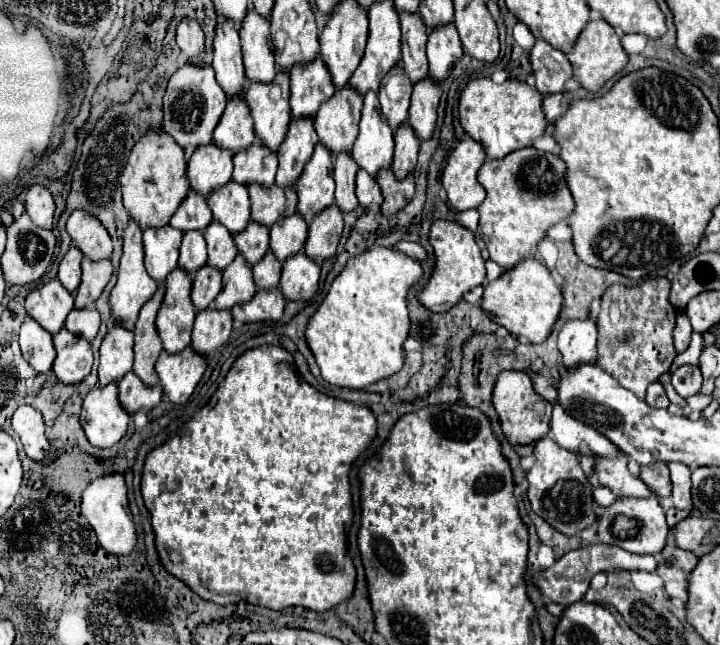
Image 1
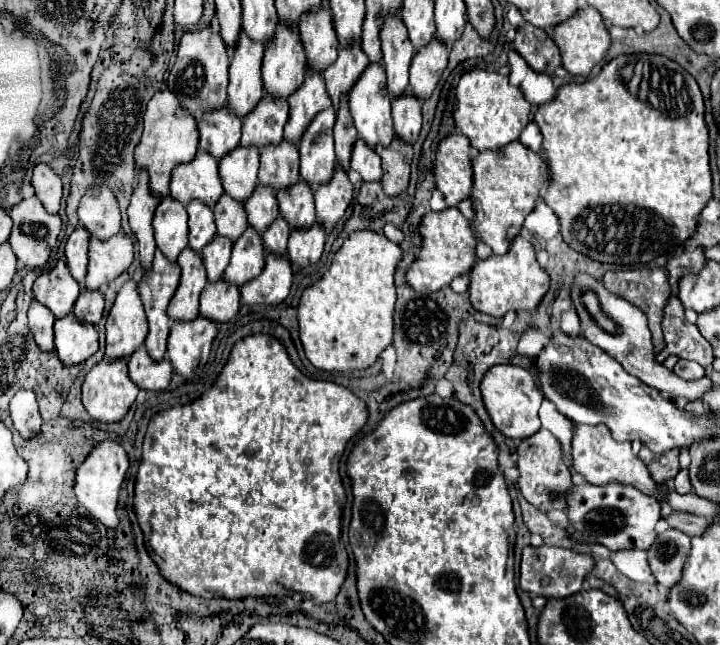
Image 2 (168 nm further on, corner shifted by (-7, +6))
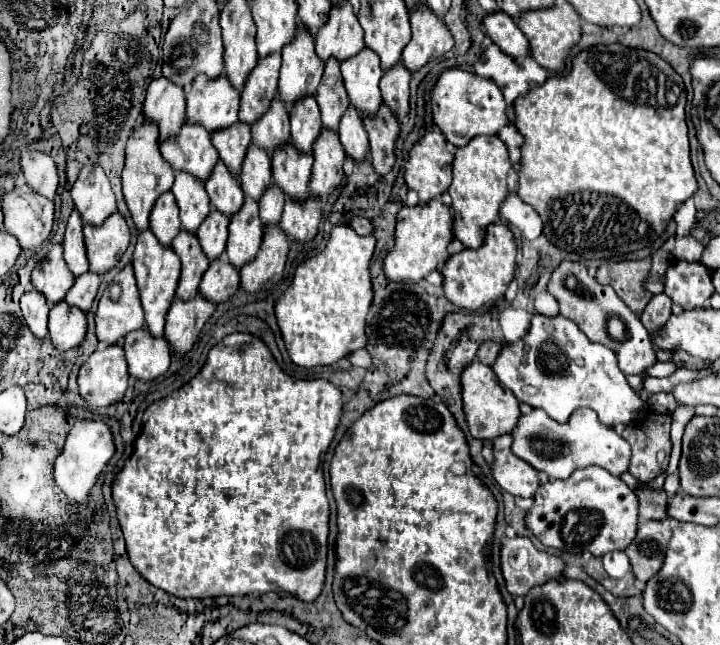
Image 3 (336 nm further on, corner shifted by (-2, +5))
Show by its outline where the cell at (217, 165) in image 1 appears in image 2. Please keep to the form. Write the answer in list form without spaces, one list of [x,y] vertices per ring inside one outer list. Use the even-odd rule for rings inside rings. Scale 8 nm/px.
[[[227,107],[209,111],[197,119],[199,123],[199,151],[207,151],[217,161],[231,153],[241,139],[241,121],[233,117]]]

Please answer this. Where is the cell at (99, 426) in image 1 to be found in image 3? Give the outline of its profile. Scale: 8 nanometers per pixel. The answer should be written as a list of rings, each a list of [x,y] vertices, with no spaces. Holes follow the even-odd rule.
[[[118,344],[102,346],[90,354],[78,374],[80,396],[92,406],[120,402],[128,388],[128,366]]]

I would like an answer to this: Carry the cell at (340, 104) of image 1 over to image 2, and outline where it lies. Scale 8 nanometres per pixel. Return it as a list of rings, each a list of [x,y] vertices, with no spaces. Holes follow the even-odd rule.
[[[353,45],[349,49],[339,49],[337,61],[325,69],[323,79],[335,111],[339,109],[339,99],[343,95],[349,95],[351,87],[359,81],[365,67],[369,67],[367,55],[361,51],[359,45]]]

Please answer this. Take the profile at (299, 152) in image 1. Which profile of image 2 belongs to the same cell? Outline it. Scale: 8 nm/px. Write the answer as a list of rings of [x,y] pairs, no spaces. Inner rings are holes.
[[[307,69],[303,85],[289,97],[289,119],[285,123],[285,141],[297,145],[303,139],[303,131],[311,125],[311,119],[323,109],[331,107],[331,99],[327,97],[323,77],[311,69]]]

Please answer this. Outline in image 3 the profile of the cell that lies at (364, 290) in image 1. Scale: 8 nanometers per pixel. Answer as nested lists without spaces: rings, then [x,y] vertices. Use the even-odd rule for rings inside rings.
[[[334,226],[326,248],[320,254],[298,264],[292,284],[274,304],[276,322],[280,326],[288,356],[294,364],[304,368],[328,366],[346,358],[350,352],[366,346],[364,326],[366,326],[366,314],[372,300],[372,284],[370,284],[368,266],[374,254],[374,246],[376,246],[376,240],[372,234],[360,236],[350,226]]]

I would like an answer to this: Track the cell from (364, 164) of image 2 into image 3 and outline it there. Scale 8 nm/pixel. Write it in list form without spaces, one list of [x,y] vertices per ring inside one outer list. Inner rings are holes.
[[[348,106],[346,114],[340,120],[338,136],[340,136],[340,142],[342,142],[342,146],[350,158],[354,158],[354,160],[366,158],[368,136],[364,130],[364,124],[362,124],[362,116],[358,116],[356,108]]]

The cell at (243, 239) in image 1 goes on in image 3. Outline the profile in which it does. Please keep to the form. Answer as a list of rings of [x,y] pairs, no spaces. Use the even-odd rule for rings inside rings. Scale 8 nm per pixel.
[[[250,144],[250,152],[246,152],[246,160],[242,162],[242,172],[240,172],[240,184],[244,194],[258,200],[262,192],[268,188],[270,180],[272,180],[270,154]]]

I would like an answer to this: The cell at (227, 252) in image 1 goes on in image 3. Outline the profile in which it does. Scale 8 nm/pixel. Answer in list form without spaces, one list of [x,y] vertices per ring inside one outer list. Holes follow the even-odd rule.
[[[222,160],[214,166],[210,180],[206,180],[206,192],[210,196],[212,206],[226,216],[234,216],[234,212],[242,208],[244,192],[238,180],[234,180],[234,176],[226,172],[226,164],[222,164]]]

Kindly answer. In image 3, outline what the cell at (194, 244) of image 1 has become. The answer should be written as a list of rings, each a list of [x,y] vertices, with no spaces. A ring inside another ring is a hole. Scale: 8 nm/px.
[[[176,172],[172,194],[180,206],[182,226],[188,232],[196,232],[210,212],[210,200],[206,196],[202,180],[194,180],[194,176],[188,172]]]

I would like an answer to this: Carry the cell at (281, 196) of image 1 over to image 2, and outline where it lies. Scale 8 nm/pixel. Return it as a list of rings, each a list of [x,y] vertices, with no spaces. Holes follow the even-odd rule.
[[[281,141],[275,147],[261,151],[259,183],[271,187],[275,193],[301,181],[299,175],[299,151],[295,145]]]

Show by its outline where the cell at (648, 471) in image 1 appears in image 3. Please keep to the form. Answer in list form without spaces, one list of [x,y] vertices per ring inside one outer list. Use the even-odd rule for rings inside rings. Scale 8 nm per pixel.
[[[648,410],[642,424],[624,428],[622,438],[632,446],[628,472],[634,478],[638,478],[640,482],[652,482],[656,476],[666,472],[672,450],[668,414],[656,414]]]

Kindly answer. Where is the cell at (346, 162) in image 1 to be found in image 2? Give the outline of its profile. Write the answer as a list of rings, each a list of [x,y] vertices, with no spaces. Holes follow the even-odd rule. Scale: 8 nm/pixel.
[[[347,97],[341,99],[341,107],[337,111],[337,121],[333,127],[333,135],[335,135],[335,153],[337,153],[337,161],[343,167],[343,171],[349,171],[351,167],[351,151],[355,147],[355,141],[359,139],[355,125],[351,123],[351,113],[349,113],[349,105],[347,105]]]

